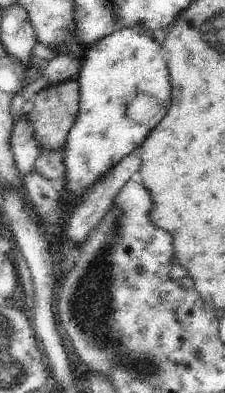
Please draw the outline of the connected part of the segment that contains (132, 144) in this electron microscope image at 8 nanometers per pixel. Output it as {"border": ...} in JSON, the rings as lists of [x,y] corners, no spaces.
{"border":[[[122,28],[116,30],[112,35],[105,37],[97,46],[92,49],[86,56],[80,79],[83,85],[81,95],[81,115],[78,118],[76,126],[73,127],[72,133],[69,135],[68,146],[65,147],[66,157],[65,162],[68,166],[68,175],[66,183],[63,186],[68,192],[68,199],[75,209],[84,202],[85,197],[90,193],[90,190],[101,180],[105,180],[112,173],[115,167],[118,167],[129,155],[132,155],[138,150],[142,150],[146,140],[150,137],[152,129],[170,113],[172,109],[172,77],[170,77],[170,63],[168,63],[168,52],[166,47],[160,40],[157,40],[152,34],[140,33],[132,28]]]}

